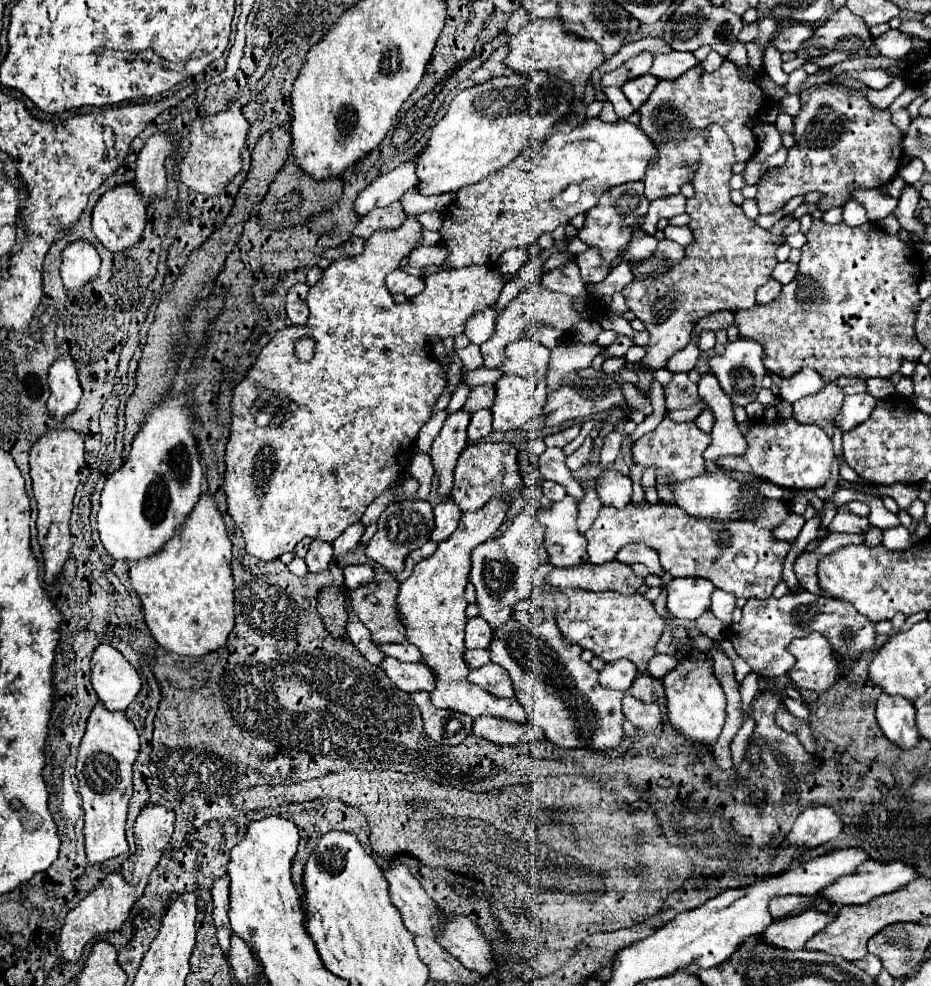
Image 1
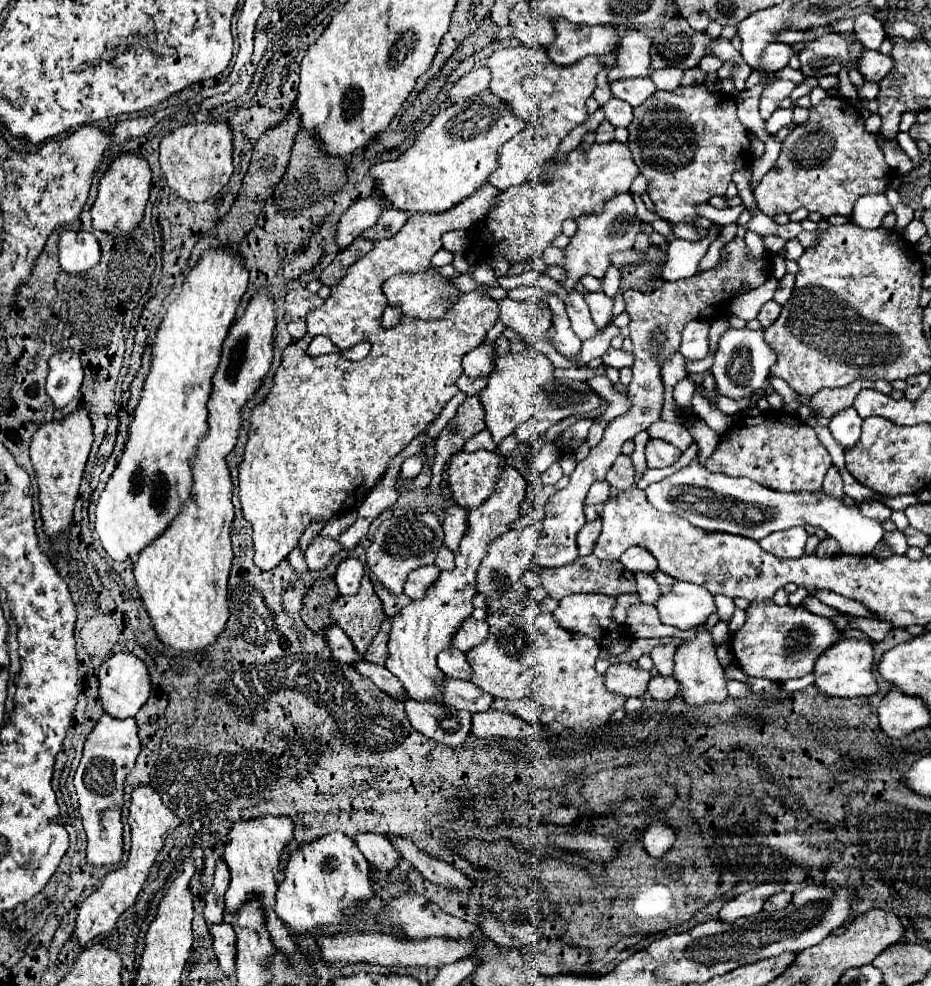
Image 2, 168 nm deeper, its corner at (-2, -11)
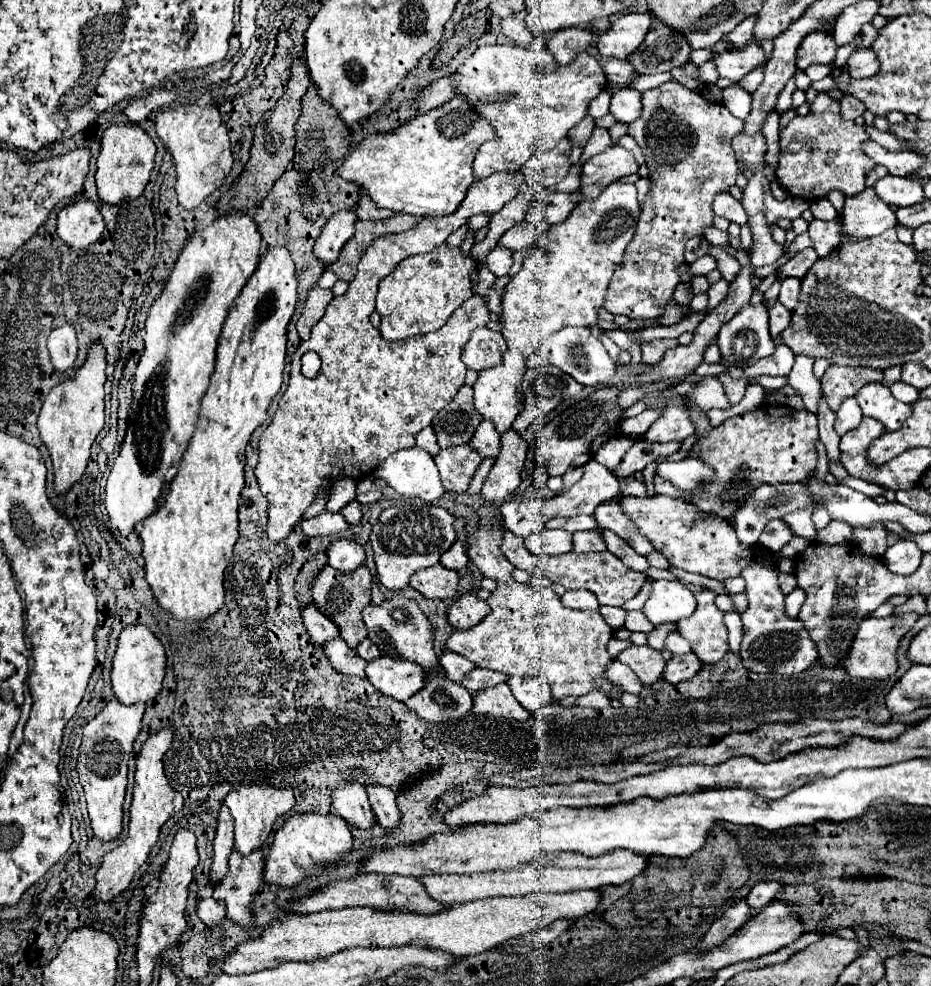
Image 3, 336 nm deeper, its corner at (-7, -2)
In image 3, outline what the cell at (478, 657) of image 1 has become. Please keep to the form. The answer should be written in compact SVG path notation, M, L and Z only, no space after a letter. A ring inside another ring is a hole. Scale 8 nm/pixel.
M444 652L442 654L442 658L440 658L440 664L444 666L444 670L446 670L446 674L448 674L448 678L450 680L462 680L462 676L464 674L468 674L472 668L474 668L474 664L470 662L470 660L466 660L464 656L460 656L460 654L454 654L454 652Z

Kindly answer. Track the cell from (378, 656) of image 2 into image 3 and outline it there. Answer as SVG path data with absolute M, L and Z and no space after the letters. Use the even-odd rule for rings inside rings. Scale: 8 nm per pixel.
M364 640L358 648L356 648L356 652L358 652L358 656L362 656L364 660L376 660L376 658L380 658L382 656L382 652L380 652L380 648L372 642L372 640Z

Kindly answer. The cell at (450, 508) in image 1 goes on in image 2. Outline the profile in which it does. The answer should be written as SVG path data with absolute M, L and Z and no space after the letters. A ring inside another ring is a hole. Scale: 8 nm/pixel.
M447 547L439 549L437 559L435 559L435 565L437 565L441 571L443 571L443 569L453 569L453 567L455 567L455 557L453 557L453 553L451 553Z

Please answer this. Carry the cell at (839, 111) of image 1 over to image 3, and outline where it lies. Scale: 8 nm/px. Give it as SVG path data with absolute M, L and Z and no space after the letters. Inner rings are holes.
M820 92L806 116L796 116L780 132L780 162L776 180L792 194L804 200L826 198L828 192L840 190L844 196L854 196L866 188L866 174L876 168L876 162L864 154L862 144L868 142L864 126L842 118L840 102Z

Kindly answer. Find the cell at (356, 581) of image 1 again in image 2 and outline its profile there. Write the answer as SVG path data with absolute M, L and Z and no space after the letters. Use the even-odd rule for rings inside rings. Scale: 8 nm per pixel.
M343 559L335 571L335 583L341 595L355 595L363 577L363 563L359 559Z

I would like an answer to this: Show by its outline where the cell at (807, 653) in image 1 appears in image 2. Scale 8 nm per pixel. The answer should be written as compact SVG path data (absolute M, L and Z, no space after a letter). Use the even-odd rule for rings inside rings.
M845 639L829 647L817 661L815 661L815 683L817 687L833 697L861 697L877 693L879 685L873 675L873 655L875 647L869 639Z

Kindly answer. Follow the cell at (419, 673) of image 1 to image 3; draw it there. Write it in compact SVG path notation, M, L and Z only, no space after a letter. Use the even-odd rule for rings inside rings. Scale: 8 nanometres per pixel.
M336 638L336 640L326 642L324 652L330 658L330 662L334 664L334 670L338 670L342 674L364 676L364 668L368 666L368 662L360 660L360 656L356 656L356 650L348 648L348 644L344 644L344 640Z

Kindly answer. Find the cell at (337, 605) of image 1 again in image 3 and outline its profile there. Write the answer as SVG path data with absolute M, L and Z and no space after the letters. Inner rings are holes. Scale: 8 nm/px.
M318 552L314 554L300 570L300 574L296 576L296 598L300 602L302 608L306 608L308 604L312 604L312 584L316 582L316 576L320 574L320 570L326 566L328 556L326 552Z

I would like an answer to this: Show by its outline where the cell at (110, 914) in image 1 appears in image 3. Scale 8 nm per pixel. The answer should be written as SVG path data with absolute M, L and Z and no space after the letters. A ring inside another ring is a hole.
M172 728L160 730L158 734L150 736L138 758L136 758L136 782L134 782L134 800L132 800L132 808L130 808L130 826L128 826L128 838L114 848L112 852L108 852L102 860L102 866L96 872L96 886L92 890L92 898L94 900L114 900L118 894L122 894L124 890L128 890L134 874L140 870L140 866L148 860L150 850L154 848L154 844L158 842L160 836L160 828L174 818L176 814L182 812L184 800L178 792L174 792L164 776L164 768L162 768L162 756L166 754L166 750L170 748L172 742Z

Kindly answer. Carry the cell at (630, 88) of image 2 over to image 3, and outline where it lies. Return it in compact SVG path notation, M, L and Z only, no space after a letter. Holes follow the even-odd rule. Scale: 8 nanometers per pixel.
M610 60L604 64L604 74L608 76L610 82L614 84L628 84L632 80L636 80L636 72L628 66L628 62L620 62L620 60Z

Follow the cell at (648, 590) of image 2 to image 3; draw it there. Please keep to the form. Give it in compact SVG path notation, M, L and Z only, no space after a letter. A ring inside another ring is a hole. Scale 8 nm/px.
M604 530L602 534L604 534L604 542L608 544L608 550L610 550L612 554L616 554L628 568L632 568L632 570L636 570L636 572L646 572L646 570L650 568L650 562L648 562L644 556L636 554L620 536L616 536L616 534L610 532L610 530Z

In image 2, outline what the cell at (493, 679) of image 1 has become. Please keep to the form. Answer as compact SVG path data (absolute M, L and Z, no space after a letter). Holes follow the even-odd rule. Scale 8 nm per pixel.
M445 677L441 681L441 689L443 689L443 703L459 711L465 709L469 713L479 713L487 711L493 703L493 697L483 693L483 689L479 689L477 685L471 685L471 681Z

